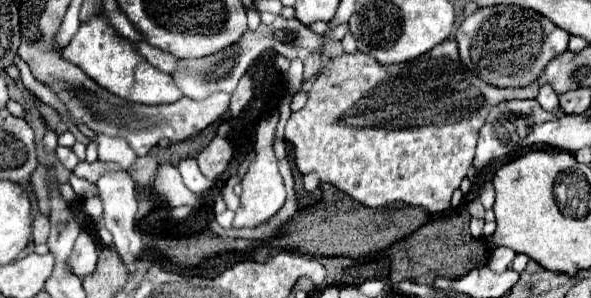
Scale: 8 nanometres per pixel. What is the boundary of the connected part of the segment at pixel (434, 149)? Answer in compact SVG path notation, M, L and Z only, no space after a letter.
M445 40L441 44L437 44L433 50L425 52L423 56L415 58L415 60L409 60L409 62L401 62L401 64L379 64L377 60L373 60L371 56L363 56L361 52L355 52L355 54L341 54L341 56L335 56L331 58L323 72L315 78L311 90L307 92L307 104L299 110L299 112L293 112L287 120L287 126L285 126L285 138L293 144L295 148L295 164L297 168L301 170L301 174L311 174L315 172L319 176L321 182L329 182L333 184L335 188L339 188L341 192L349 194L351 198L355 200L361 200L361 204L369 206L369 208L377 208L377 206L383 206L387 202L405 202L405 204L411 204L411 206L421 206L421 208L427 208L429 212L433 214L439 214L439 212L445 212L449 210L451 206L451 194L453 190L459 188L461 180L467 176L467 170L469 170L469 164L473 162L473 156L475 156L475 144L477 144L477 132L481 128L481 124L485 122L485 116L489 112L489 108L493 108L493 104L499 104L501 100L511 100L511 98L533 98L533 88L527 88L527 90L521 90L521 88L497 88L497 86L491 86L491 84L485 84L481 82L459 58L459 50L457 50L457 42L455 40Z

